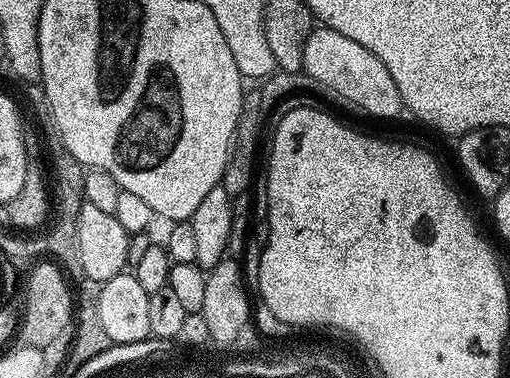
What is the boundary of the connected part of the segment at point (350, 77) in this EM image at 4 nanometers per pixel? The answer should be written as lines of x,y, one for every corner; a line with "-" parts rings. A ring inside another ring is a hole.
314,27
311,30
303,44
301,72
316,79
319,86
336,91
343,102
351,101
352,104
359,105
364,112
371,113
374,117
394,117
398,112
403,112
402,96
396,87
396,79
392,79
392,75
388,75
388,67
384,67
384,63
380,63
380,59
376,55
372,55
372,51
368,51
368,47
360,47
360,43
356,43
356,39
348,39
348,35
340,35
340,31
335,29

